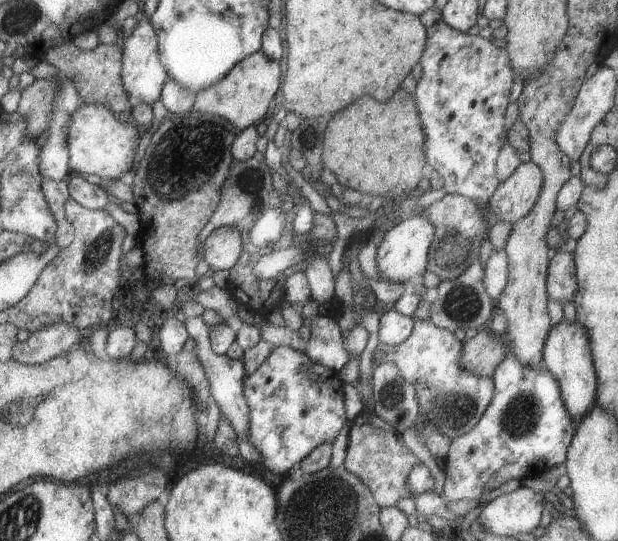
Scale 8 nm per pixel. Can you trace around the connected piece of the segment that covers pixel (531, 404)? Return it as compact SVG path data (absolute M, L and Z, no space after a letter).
M509 351L493 373L495 394L473 430L452 440L449 454L444 458L446 480L443 498L447 501L477 500L484 491L499 488L507 480L535 483L538 477L553 466L567 462L568 448L575 434L576 419L565 408L557 378L544 366L527 366Z

